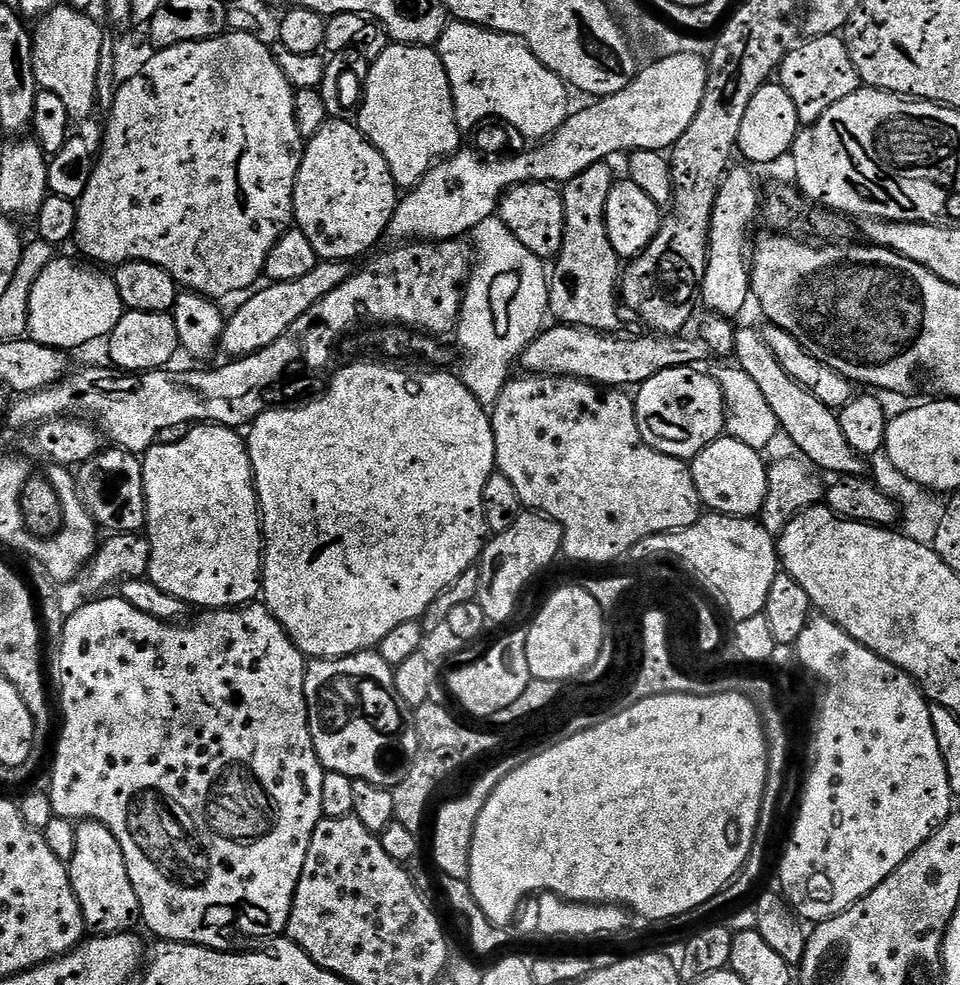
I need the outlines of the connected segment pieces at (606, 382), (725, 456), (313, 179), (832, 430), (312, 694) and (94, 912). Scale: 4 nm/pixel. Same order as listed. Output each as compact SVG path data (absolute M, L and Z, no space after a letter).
M557 323L556 328L545 327L536 339L529 342L518 359L519 367L525 373L538 376L570 376L577 380L587 380L597 386L609 390L628 390L633 386L644 384L654 374L662 374L662 370L671 368L686 368L703 365L704 359L709 359L710 353L706 342L699 338L691 340L688 334L661 336L659 334L644 334L648 336L624 336L625 334L609 334L597 332L595 328L578 328L575 324Z
M727 434L710 442L710 446L706 446L690 461L701 505L722 516L759 517L763 503L766 502L769 469L762 457L759 451Z
M330 118L322 126L322 130L318 130L318 134L312 140L307 141L304 145L304 155L300 157L300 169L298 170L298 178L294 186L294 213L295 227L299 228L302 234L306 234L306 238L310 238L310 246L314 246L317 257L320 260L343 260L345 262L355 261L355 256L360 256L363 252L371 253L376 243L388 231L388 223L394 214L398 203L398 189L394 178L390 174L390 166L386 166L386 158L382 158L382 154L378 154L378 150L372 143L360 133L359 127L351 119L348 118Z
M736 328L736 351L734 353L735 363L741 370L754 380L755 385L762 390L763 397L766 398L767 405L774 410L774 417L777 418L779 431L792 439L792 444L797 448L799 455L803 457L808 464L821 468L824 472L836 472L841 477L859 476L865 470L865 457L859 456L846 442L846 434L842 434L840 417L833 409L827 408L810 390L806 390L774 358L774 350L766 346L764 333L757 328Z
M379 651L355 652L337 660L312 660L304 673L304 693L314 750L327 771L346 774L353 782L365 780L389 790L398 787L402 778L410 774L412 762L420 751L414 712L402 702L393 665L386 663Z
M81 820L76 824L74 858L68 864L68 877L80 903L84 923L93 933L111 934L135 929L140 920L138 894L134 894L122 846L118 846L118 838L114 838L102 822Z

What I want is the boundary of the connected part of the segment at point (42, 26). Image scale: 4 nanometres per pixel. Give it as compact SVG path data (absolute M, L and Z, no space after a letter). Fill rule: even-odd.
M61 6L35 21L32 53L36 83L43 91L58 94L73 121L84 120L96 112L98 62L106 47L104 32L91 20L88 12Z

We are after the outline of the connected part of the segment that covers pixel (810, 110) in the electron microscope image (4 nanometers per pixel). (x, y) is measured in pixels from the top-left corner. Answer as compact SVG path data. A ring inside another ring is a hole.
M840 34L813 36L797 43L780 63L778 82L786 90L786 94L790 94L794 110L798 110L798 118L804 126L818 122L818 118L826 114L830 106L842 102L842 98L850 98L850 94L854 94L862 86L845 37Z

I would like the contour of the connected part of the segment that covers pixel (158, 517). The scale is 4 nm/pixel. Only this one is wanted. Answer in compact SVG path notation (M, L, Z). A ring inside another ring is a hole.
M197 424L184 434L181 440L155 444L142 456L150 546L147 579L200 610L253 603L262 592L264 538L245 437L220 424Z

